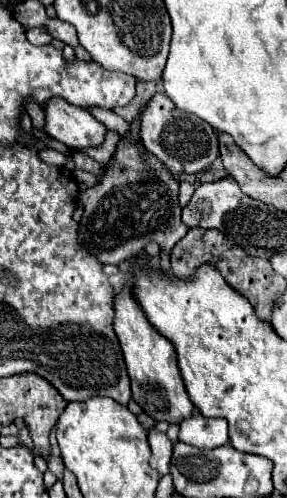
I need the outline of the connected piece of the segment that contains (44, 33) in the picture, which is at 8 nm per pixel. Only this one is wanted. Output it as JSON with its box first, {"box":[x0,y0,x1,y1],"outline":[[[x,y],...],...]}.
{"box":[27,27,53,45],"outline":[[[35,27],[35,29],[27,29],[27,39],[33,45],[45,45],[45,43],[51,43],[53,37],[45,27]]]}

